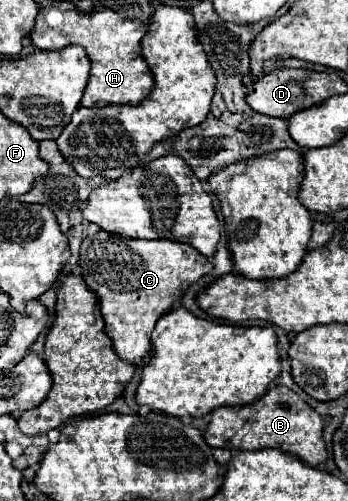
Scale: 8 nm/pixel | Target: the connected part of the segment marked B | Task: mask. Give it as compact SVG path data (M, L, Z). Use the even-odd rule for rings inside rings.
M274 385L268 389L268 393L264 393L258 401L250 405L214 409L204 439L210 447L220 447L228 451L256 451L276 447L280 451L296 455L310 467L318 467L328 457L322 431L322 417L304 399L300 399L300 395L284 385Z

